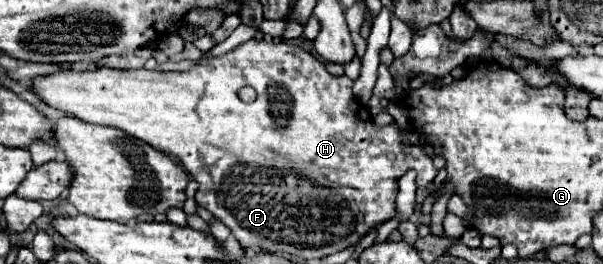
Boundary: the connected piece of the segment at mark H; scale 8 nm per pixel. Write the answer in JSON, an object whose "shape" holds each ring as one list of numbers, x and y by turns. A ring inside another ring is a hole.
{"shape":[[250,39,250,41,246,41,246,43,242,43,242,45,238,45,234,51,230,51,230,53,226,53,226,55,222,55,222,57,214,57,214,59,208,59,208,61,202,61,202,63,198,63,196,67,192,67,192,69,188,69,188,71,148,71,148,69,110,69,110,67,102,67,102,69,96,69,95,71,88,71,79,69,76,70,72,64,60,64,60,65,69,65,72,67,72,70,68,69,68,71,56,71,56,73,50,73,50,75,44,75,44,77,34,77,32,79,32,91,38,95,38,99,42,101,42,103,46,103,48,107,52,107,52,109,58,109,58,111,62,111,64,115,68,115,68,117,76,117,76,119,80,119,80,121,86,121,86,123,94,123,94,125,104,125,104,127,116,127,116,129,120,129,120,131,124,131,124,133,128,133,130,137,136,137,136,139,140,139,140,141,144,141,144,143,148,143,148,145,152,145,154,149,158,149,158,151,162,151,162,153,168,153,168,155,174,155,174,157,178,157,178,159,184,159,184,155,188,153,188,149,194,149,196,151,196,155,198,155,198,159,202,161,202,165,206,165,206,167,210,167,210,177,214,179,214,187,226,187,226,183,230,183,230,179,232,179,232,171,234,171,234,167,238,167,238,163,254,163,254,165,262,165,262,167,278,167,278,169,282,169,282,171,298,171,300,175,306,175,306,179,314,179,314,183,322,183,322,187,346,187,346,189,350,189,350,191,354,191,354,199,358,199,358,207,362,207,362,211,366,211,366,223,374,223,374,227,378,227,378,225,382,225,382,223,386,223,386,221,390,221,390,219,394,219,396,217,396,193,398,193,398,179,408,171,408,169,414,169,416,171,416,185,418,187,422,187,422,189,426,189,432,181,434,181,434,177,438,175,438,169,432,165,432,159,428,157,428,153,422,149,422,147,416,147,416,145,408,145,408,141,404,141,404,137,400,135,400,129,392,123,392,125,386,125,386,127,378,127,374,121,372,121,372,115,368,113,368,109,352,95,352,79,348,79,346,75,342,75,342,77,332,77,328,71,326,71,326,67,324,67,324,63,322,61,318,61,316,57,312,57,308,51,304,51,302,47,296,47,296,45,290,45,290,43,266,43,266,41,256,41,256,39],[242,87,252,87,254,91,256,91,256,101,254,103,244,103,244,101,240,101,238,99,238,89,242,89]]}

